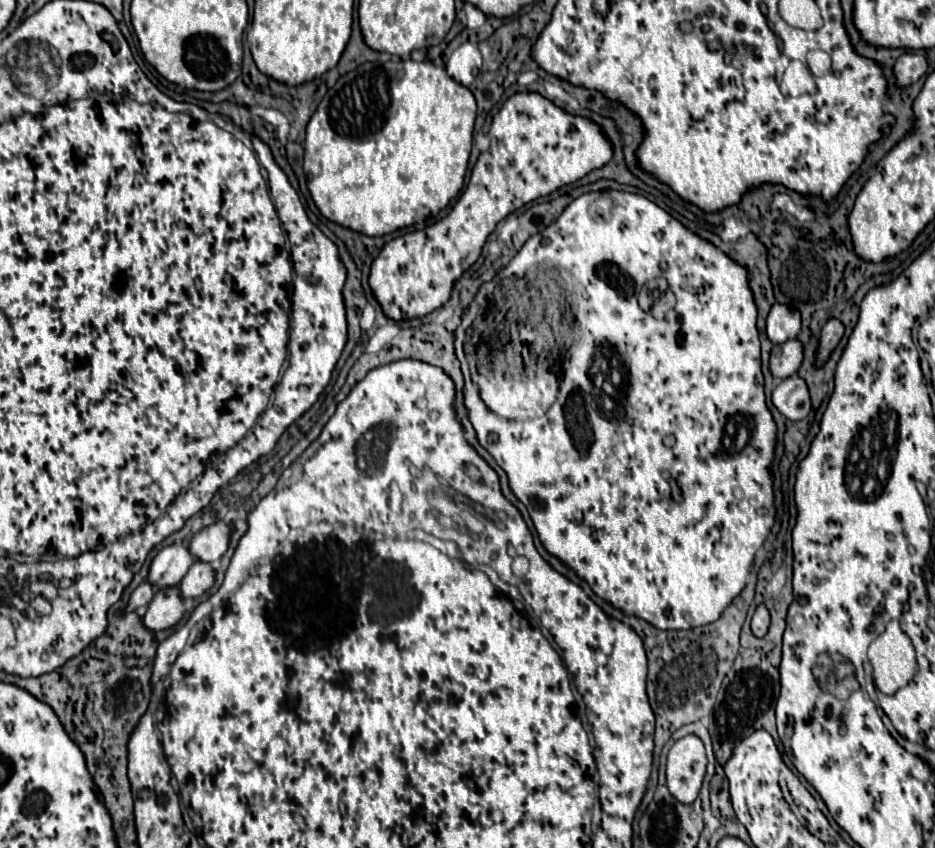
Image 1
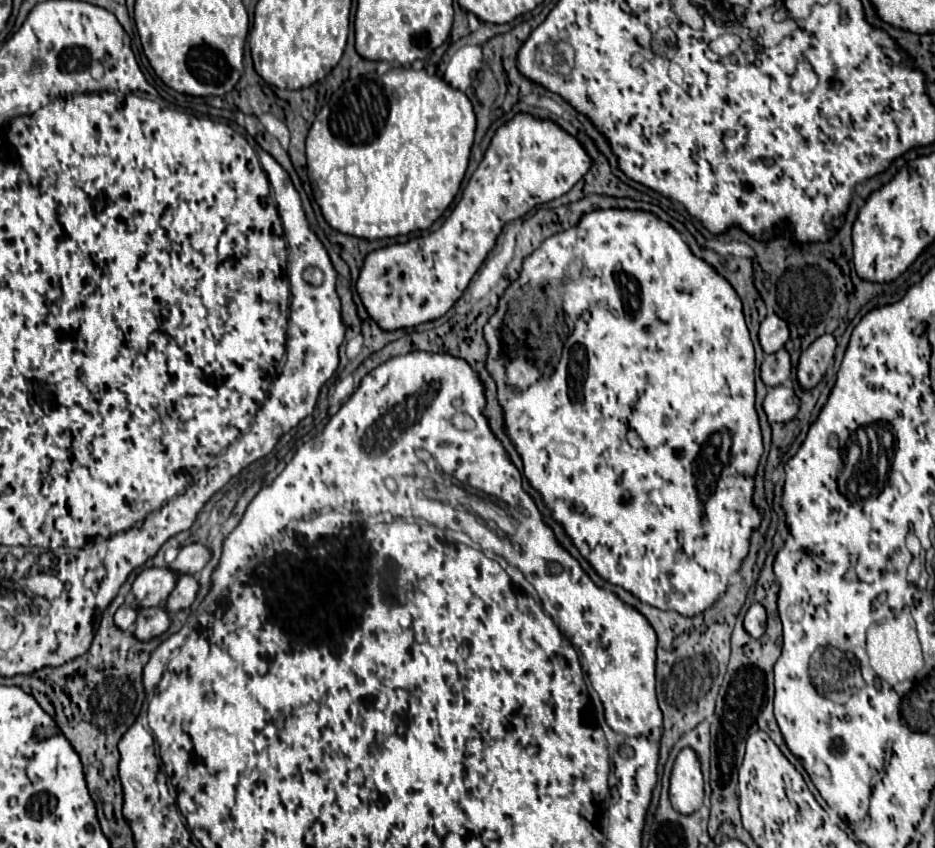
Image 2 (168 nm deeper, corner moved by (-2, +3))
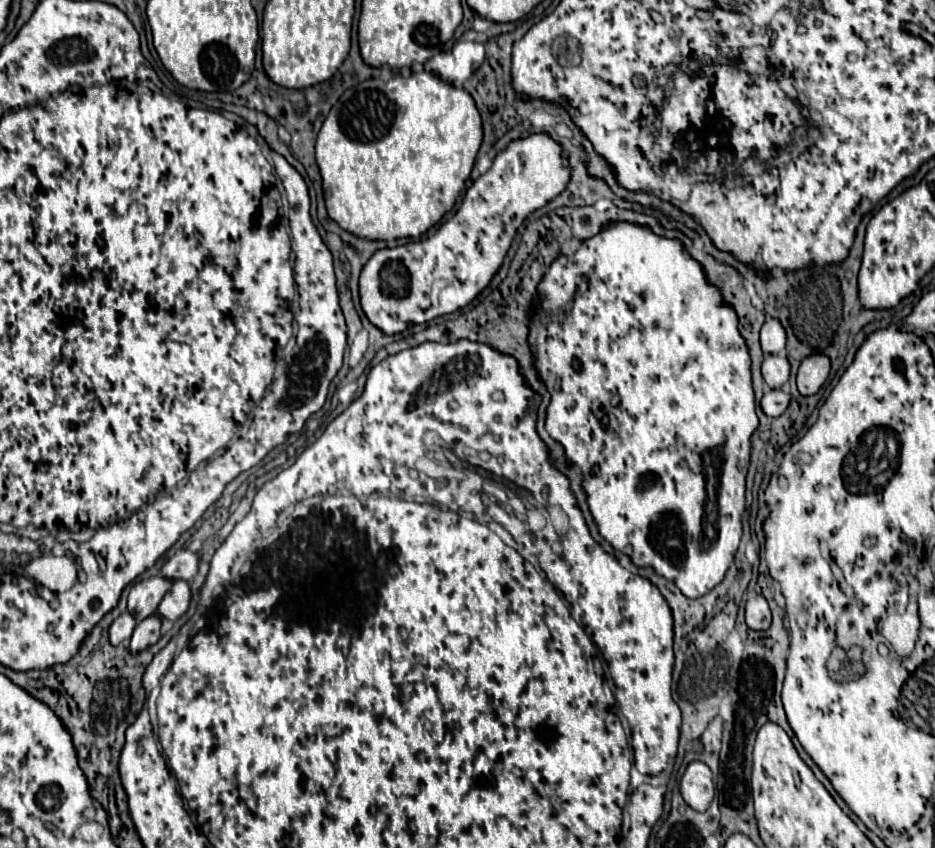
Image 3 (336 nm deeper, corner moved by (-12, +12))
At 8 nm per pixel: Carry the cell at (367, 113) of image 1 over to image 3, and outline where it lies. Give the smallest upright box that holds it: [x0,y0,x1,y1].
[316,71,480,239]

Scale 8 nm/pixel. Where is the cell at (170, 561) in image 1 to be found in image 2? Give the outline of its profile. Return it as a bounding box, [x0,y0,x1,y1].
[132,566,178,608]

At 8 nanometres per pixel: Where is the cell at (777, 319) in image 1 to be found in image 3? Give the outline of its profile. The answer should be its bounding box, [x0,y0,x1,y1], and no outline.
[760,319,786,355]

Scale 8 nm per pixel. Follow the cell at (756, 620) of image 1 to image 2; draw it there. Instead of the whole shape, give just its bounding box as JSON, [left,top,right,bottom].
[744,602,766,638]

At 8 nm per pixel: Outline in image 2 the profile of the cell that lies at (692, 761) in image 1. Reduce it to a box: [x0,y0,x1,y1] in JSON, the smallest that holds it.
[670,748,704,814]

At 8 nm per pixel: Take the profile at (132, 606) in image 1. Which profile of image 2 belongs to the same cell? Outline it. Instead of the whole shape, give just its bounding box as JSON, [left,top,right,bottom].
[114,602,136,630]

